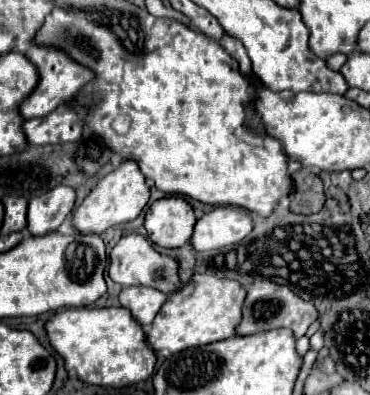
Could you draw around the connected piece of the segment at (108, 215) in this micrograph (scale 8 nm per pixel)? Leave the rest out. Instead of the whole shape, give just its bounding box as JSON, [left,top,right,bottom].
[72,159,150,233]

